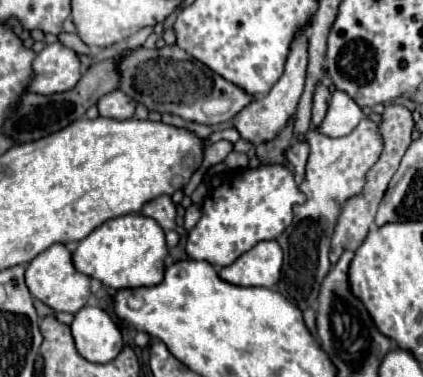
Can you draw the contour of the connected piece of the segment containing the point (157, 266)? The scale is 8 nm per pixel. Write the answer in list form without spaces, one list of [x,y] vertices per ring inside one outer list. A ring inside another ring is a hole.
[[[125,214],[107,220],[87,238],[83,238],[73,252],[73,264],[79,272],[103,282],[103,286],[111,290],[123,290],[159,284],[163,280],[167,254],[169,248],[165,244],[163,228],[153,218],[141,214]]]

